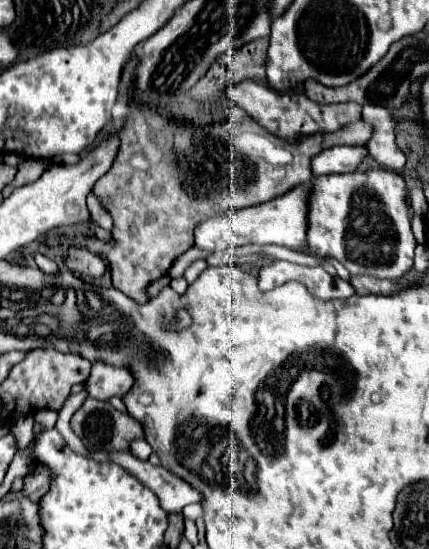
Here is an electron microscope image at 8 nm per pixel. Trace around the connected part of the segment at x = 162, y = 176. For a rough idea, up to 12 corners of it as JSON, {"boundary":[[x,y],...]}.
{"boundary":[[130,98],[94,196],[112,286],[138,304],[204,218],[312,180],[372,124],[286,144],[240,110],[196,126]]}

